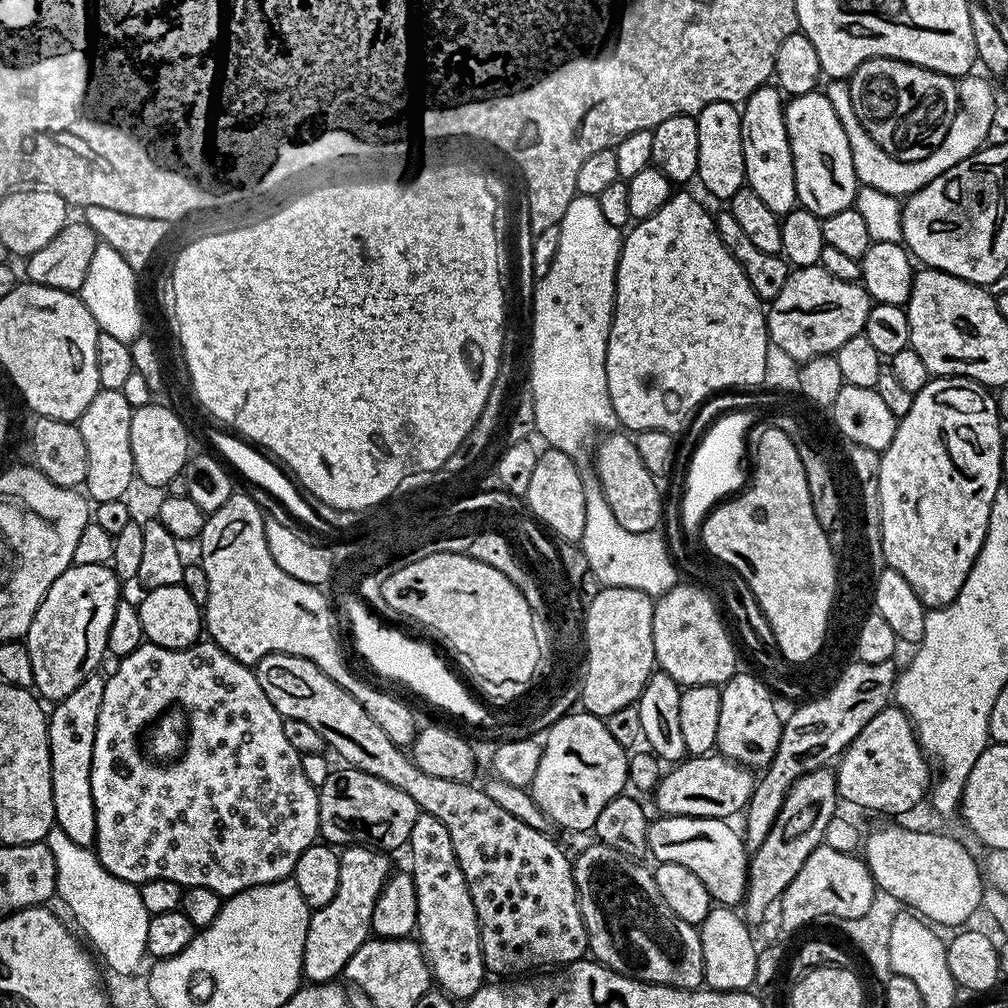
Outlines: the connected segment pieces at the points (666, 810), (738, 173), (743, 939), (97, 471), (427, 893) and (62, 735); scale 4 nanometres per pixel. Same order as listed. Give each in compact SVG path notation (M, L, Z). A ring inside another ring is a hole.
M719 754L707 756L693 756L677 763L675 766L661 775L660 781L656 783L654 797L656 796L657 813L660 816L689 816L690 818L718 818L727 820L728 816L741 811L752 797L754 787L754 776L747 768L739 767L731 760L724 759Z
M710 102L701 112L697 112L698 126L698 170L696 176L700 184L712 196L724 202L731 201L739 188L745 187L744 155L742 154L741 109L730 102Z
M714 906L698 925L704 959L704 984L718 992L742 992L756 982L758 944L752 941L753 929L739 911L728 906Z
M101 388L79 418L82 442L86 442L86 478L83 487L88 488L87 499L96 504L125 499L136 480L134 454L130 454L132 410L123 391Z
M421 812L414 822L414 830L410 830L406 848L407 851L412 851L410 871L414 878L414 890L418 890L418 922L415 935L428 958L435 987L453 1000L463 1002L486 983L474 898L470 898L462 866L458 866L454 846L450 843L450 834L447 833L446 826L438 822L438 818Z
M95 672L85 678L77 690L57 701L48 714L48 745L50 746L51 797L54 798L55 827L64 831L66 838L78 846L91 849L96 843L96 807L92 788L92 766L94 734L97 733L98 712L101 710L102 696L105 694L105 677Z

